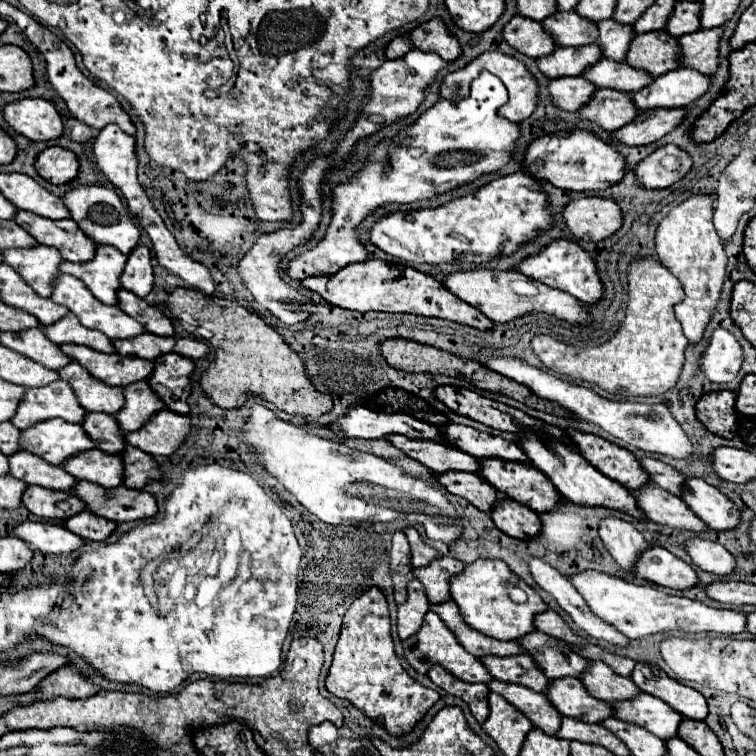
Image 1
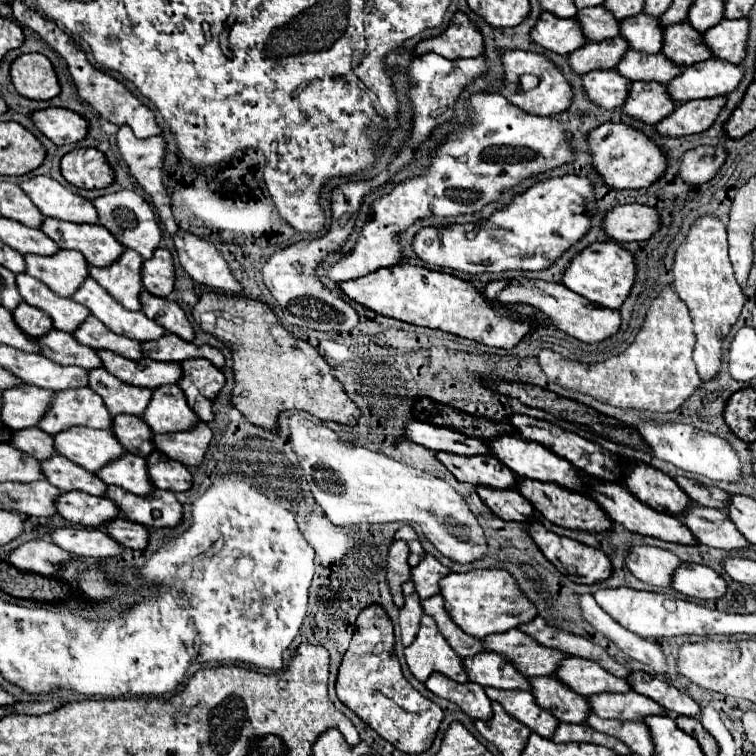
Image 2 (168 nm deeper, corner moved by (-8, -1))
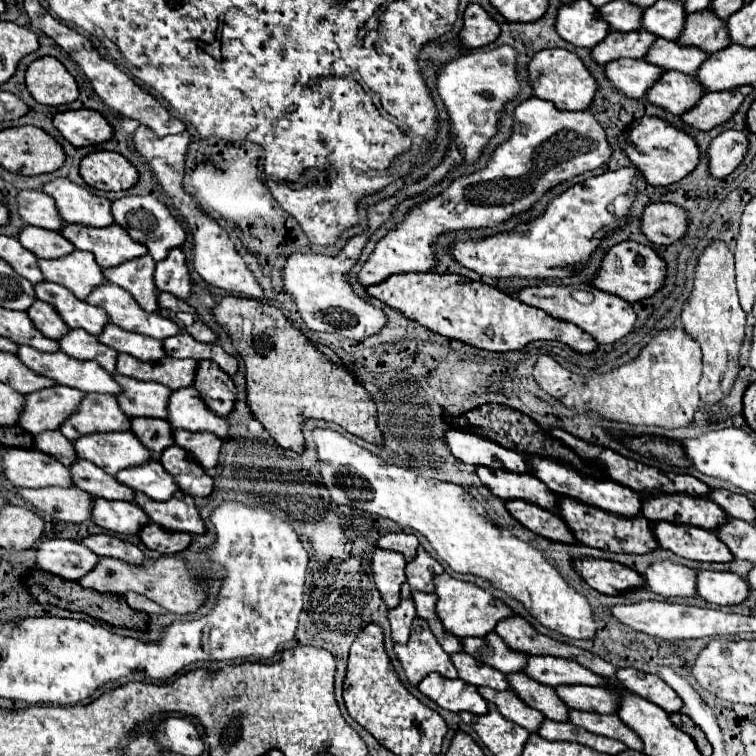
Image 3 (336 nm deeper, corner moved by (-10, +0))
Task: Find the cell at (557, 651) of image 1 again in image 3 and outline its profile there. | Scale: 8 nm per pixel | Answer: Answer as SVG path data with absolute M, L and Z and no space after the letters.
M490 632L482 638L464 638L462 644L464 644L464 652L474 656L478 662L484 662L504 674L522 672L530 658L524 652L510 650L496 632Z

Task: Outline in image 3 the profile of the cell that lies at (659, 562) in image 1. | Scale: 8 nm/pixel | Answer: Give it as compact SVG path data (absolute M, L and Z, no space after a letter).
M698 570L696 594L712 604L740 604L748 596L748 584L732 572Z

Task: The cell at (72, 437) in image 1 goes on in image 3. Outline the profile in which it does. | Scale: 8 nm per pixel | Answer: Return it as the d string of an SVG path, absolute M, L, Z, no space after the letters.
M94 432L72 442L78 458L90 460L106 474L144 464L154 458L132 432Z

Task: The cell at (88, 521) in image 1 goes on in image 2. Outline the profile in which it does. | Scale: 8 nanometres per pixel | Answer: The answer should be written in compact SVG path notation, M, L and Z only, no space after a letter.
M124 517L114 519L112 523L106 525L108 535L112 539L116 539L122 547L130 547L130 549L146 549L148 545L148 529L144 525L138 525L134 521L128 521Z

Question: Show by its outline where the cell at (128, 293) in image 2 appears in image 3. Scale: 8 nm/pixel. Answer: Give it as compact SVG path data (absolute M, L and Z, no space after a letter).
M146 254L142 258L128 260L120 266L106 268L104 278L124 288L126 292L130 292L142 310L156 312L158 310L158 304L156 304L158 290L154 284L154 266L156 262Z

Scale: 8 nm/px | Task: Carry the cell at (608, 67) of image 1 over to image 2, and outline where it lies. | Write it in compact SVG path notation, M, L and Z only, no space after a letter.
M628 51L616 69L630 81L658 81L662 85L670 83L682 71L682 67L670 63L662 53L642 55L640 51Z

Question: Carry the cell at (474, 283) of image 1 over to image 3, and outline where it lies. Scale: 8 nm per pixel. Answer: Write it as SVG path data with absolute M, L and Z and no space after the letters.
M548 284L548 286L528 286L518 290L518 300L526 302L534 308L544 310L546 314L562 320L562 322L570 322L576 324L578 328L582 328L584 332L588 332L598 344L612 344L620 338L624 338L628 332L632 332L634 328L634 320L636 314L632 310L630 302L624 302L620 298L612 298L610 294L604 294L602 290L596 290L592 286L588 286L586 290L592 292L594 300L590 304L580 304L570 296L572 286L556 286L556 284Z

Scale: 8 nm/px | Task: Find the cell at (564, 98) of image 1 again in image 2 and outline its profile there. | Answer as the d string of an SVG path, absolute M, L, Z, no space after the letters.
M598 69L598 71L586 73L582 79L590 101L594 101L600 107L616 109L616 107L622 107L622 103L626 101L626 87L630 87L630 81L622 79L618 71Z

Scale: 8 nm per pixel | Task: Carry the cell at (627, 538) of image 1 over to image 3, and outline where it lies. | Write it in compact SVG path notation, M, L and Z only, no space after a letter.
M672 560L654 562L646 574L646 584L656 594L666 598L676 596L696 596L696 570L682 566Z

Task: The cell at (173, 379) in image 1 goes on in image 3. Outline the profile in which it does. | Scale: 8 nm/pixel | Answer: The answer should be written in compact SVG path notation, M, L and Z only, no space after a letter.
M212 360L198 362L194 388L200 392L200 398L214 414L226 416L234 408L234 400L236 400L234 382L224 370L220 370L216 362Z

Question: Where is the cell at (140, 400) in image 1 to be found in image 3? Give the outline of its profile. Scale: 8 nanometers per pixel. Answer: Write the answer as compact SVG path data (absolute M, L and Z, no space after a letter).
M194 386L178 388L170 394L166 420L174 430L184 428L188 432L212 432L222 440L228 434L226 420L208 410Z

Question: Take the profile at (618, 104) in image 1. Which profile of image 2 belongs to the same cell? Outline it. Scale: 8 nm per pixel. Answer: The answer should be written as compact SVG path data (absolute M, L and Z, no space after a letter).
M632 83L630 95L620 109L644 123L656 125L662 117L674 113L676 103L666 95L666 85L662 83Z

